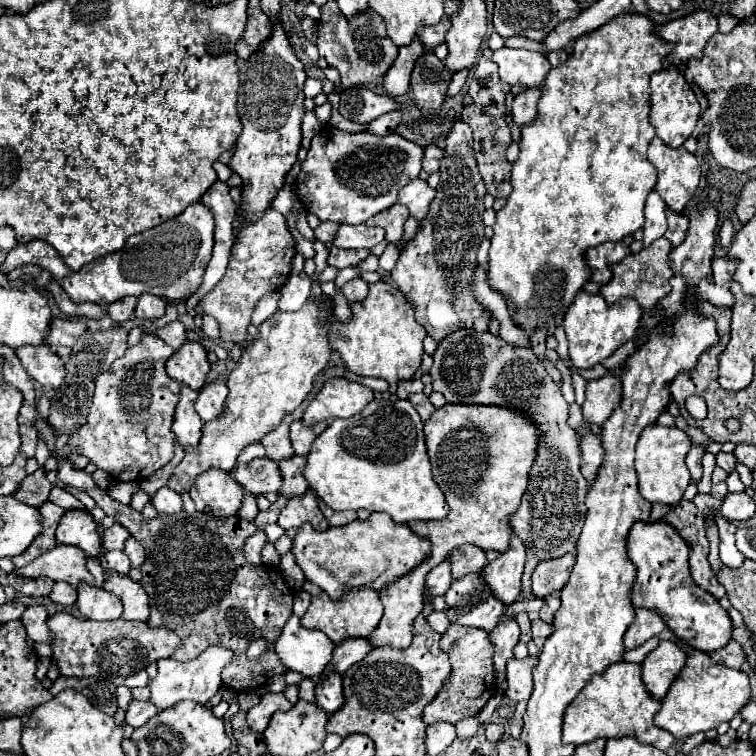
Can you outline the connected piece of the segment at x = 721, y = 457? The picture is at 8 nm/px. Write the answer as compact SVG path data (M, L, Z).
M719 452L717 454L717 466L723 468L725 472L733 472L735 464L737 464L737 460L735 460L733 454L727 454L727 452Z

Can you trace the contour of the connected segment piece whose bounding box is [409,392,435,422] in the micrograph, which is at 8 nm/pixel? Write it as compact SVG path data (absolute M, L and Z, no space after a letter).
M423 392L411 394L411 396L409 396L409 402L415 406L415 410L419 412L419 416L421 416L423 422L429 420L429 416L435 412L435 406L429 402L429 398L427 398Z

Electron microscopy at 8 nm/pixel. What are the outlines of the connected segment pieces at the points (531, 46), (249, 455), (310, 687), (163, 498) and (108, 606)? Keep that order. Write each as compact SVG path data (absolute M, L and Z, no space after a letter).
M507 38L505 46L510 48L524 48L527 50L539 50L541 54L547 54L541 50L541 44L537 41L529 40L527 38Z
M251 444L251 446L247 446L245 450L243 450L243 454L239 454L239 458L237 458L237 466L241 466L243 462L249 462L249 460L253 460L253 458L261 458L265 452L263 452L263 446L261 444Z
M305 678L301 684L299 684L299 700L303 702L309 702L309 704L315 704L315 682L311 678Z
M169 486L159 488L159 492L151 498L151 502L153 502L153 506L157 508L159 514L175 514L175 512L181 512L183 510L181 494L175 492Z
M81 584L77 588L77 592L79 592L77 606L85 618L89 618L89 620L117 620L117 618L121 618L121 612L123 612L121 600L117 600L117 596L109 594L107 590L89 586L89 584Z

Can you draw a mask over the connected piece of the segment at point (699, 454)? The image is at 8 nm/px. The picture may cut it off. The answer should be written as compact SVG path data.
M691 444L689 452L687 452L687 466L691 470L691 478L693 482L697 482L701 478L701 458L703 458L703 446L699 444Z

